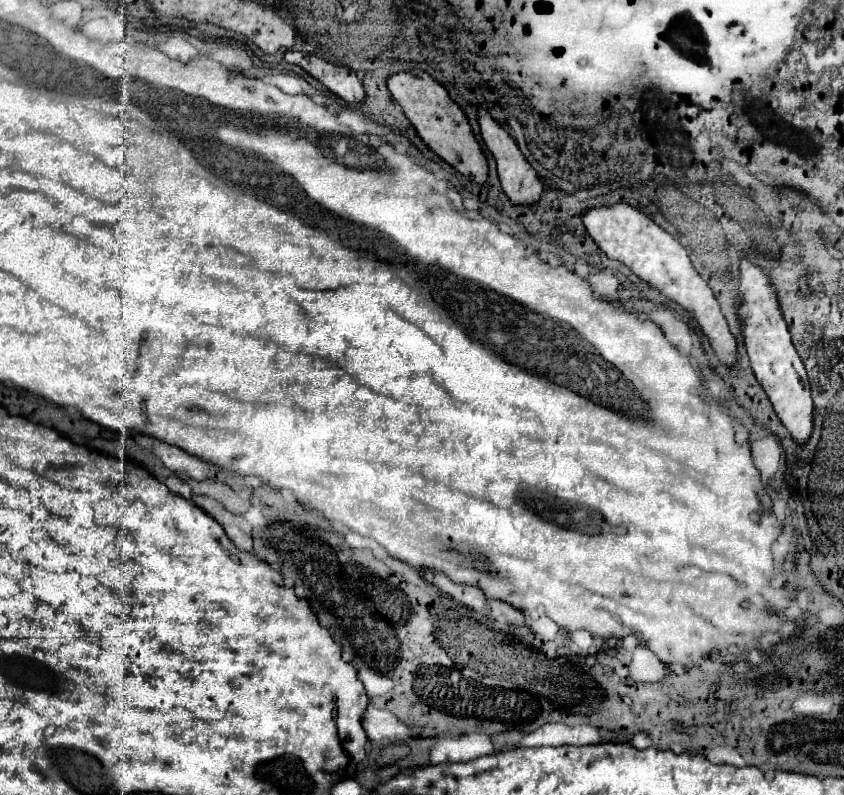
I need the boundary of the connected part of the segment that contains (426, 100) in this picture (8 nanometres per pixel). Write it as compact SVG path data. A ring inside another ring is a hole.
M410 70L396 74L388 80L388 90L394 96L394 100L402 106L406 118L416 128L418 136L424 140L424 144L438 154L444 162L448 162L454 170L458 170L462 176L470 178L472 182L484 186L488 182L488 160L474 138L474 132L468 124L466 114L460 110L460 106L448 96L446 88L440 86L436 80L432 80L430 74L422 70Z

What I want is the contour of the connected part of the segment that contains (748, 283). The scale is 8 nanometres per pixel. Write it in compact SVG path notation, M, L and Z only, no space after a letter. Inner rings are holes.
M746 258L740 262L740 294L742 304L738 308L738 316L742 320L744 342L752 370L758 382L762 384L764 392L768 394L780 422L788 428L788 432L798 444L806 444L812 434L812 412L814 412L806 368L790 340L790 332L780 314L776 294L770 286L770 278L766 276L766 272L762 272L760 266L752 264Z

